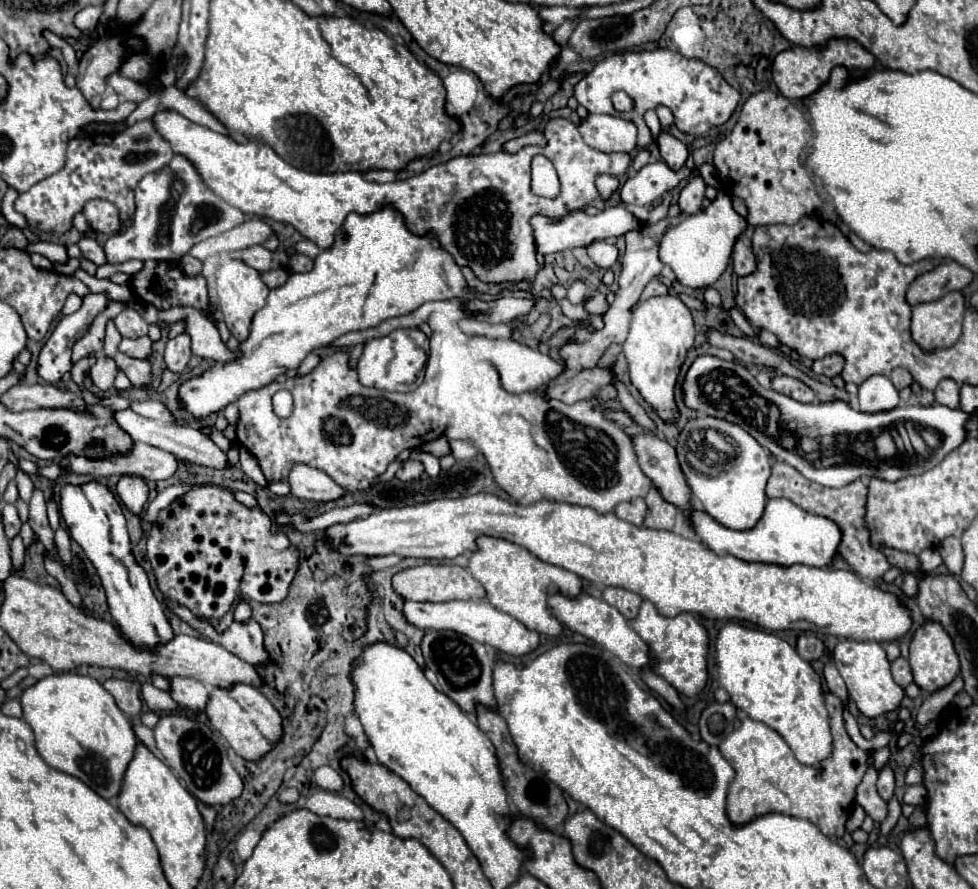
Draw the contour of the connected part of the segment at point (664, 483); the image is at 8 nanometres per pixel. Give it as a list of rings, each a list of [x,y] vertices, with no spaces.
[[[604,409],[606,417],[616,421],[620,427],[624,427],[624,431],[634,439],[634,449],[636,449],[636,455],[638,455],[638,463],[642,467],[642,471],[652,479],[652,483],[662,491],[664,499],[668,503],[674,503],[676,507],[680,507],[684,511],[684,517],[688,519],[690,517],[690,489],[688,489],[688,483],[680,471],[680,465],[678,465],[678,459],[676,459],[676,451],[672,445],[668,445],[662,437],[658,435],[652,435],[652,433],[646,433],[638,423],[634,423],[634,419],[626,413],[626,411],[612,411],[612,409]]]

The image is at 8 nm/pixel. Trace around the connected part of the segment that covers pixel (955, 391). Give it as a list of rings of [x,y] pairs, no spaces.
[[[942,379],[938,383],[938,387],[934,389],[934,399],[936,399],[936,403],[958,409],[960,407],[960,387],[958,387],[958,383],[954,383],[954,379]]]

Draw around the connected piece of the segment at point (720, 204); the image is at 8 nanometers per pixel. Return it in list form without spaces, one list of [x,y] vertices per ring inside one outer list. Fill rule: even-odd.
[[[718,193],[716,201],[698,215],[684,217],[678,225],[670,227],[660,239],[660,261],[670,265],[676,279],[692,289],[712,285],[728,267],[734,241],[746,229],[746,219],[740,217],[730,203],[726,193]]]

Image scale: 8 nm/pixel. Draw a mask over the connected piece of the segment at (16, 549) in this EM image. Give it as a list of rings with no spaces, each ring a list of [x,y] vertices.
[[[16,535],[12,541],[10,541],[10,547],[12,547],[12,567],[14,569],[20,569],[22,563],[24,563],[24,543],[22,543],[22,537]]]

